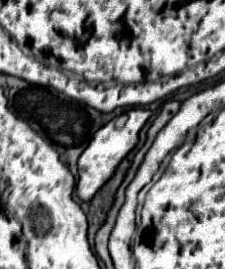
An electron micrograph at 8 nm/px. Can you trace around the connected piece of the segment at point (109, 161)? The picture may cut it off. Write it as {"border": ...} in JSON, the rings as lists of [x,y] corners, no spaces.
{"border":[[[127,109],[125,113],[113,117],[107,125],[103,125],[87,145],[87,149],[79,157],[79,181],[77,181],[77,195],[81,201],[91,201],[93,195],[113,177],[119,163],[133,151],[139,141],[139,131],[151,117],[149,109]]]}

